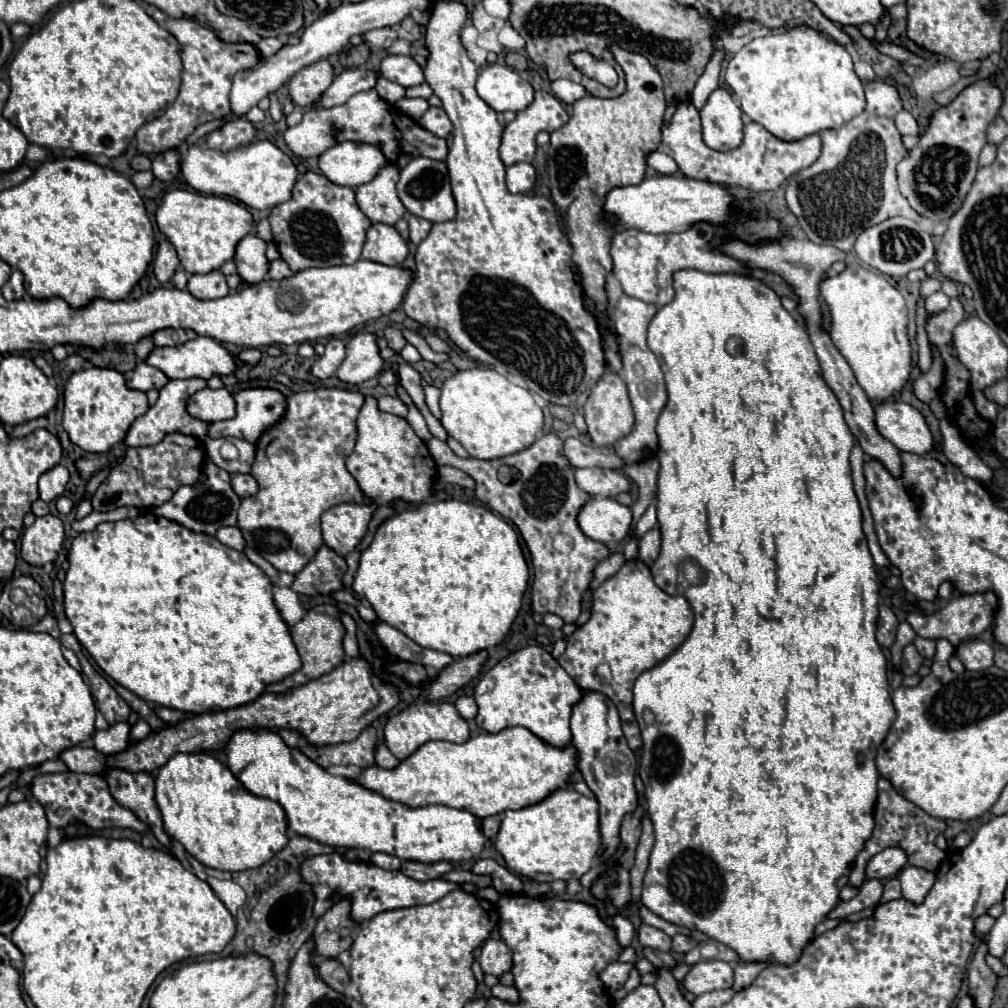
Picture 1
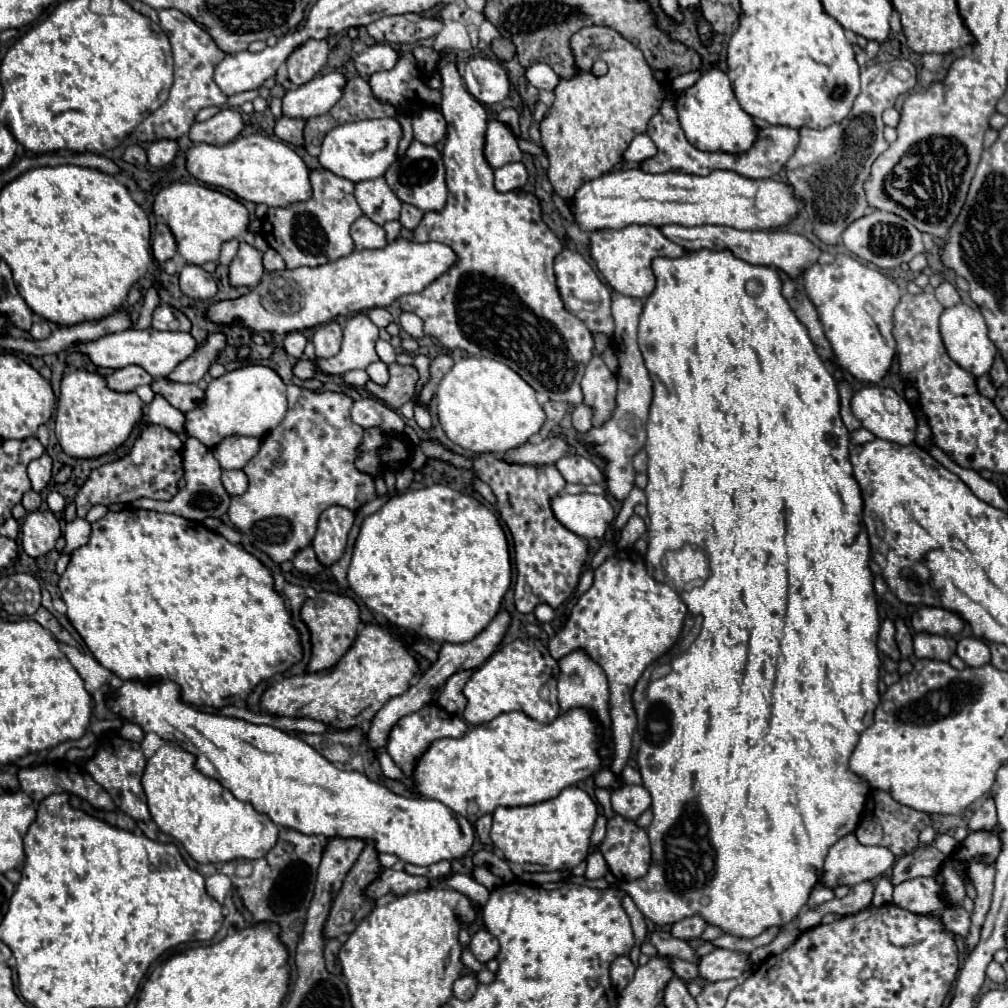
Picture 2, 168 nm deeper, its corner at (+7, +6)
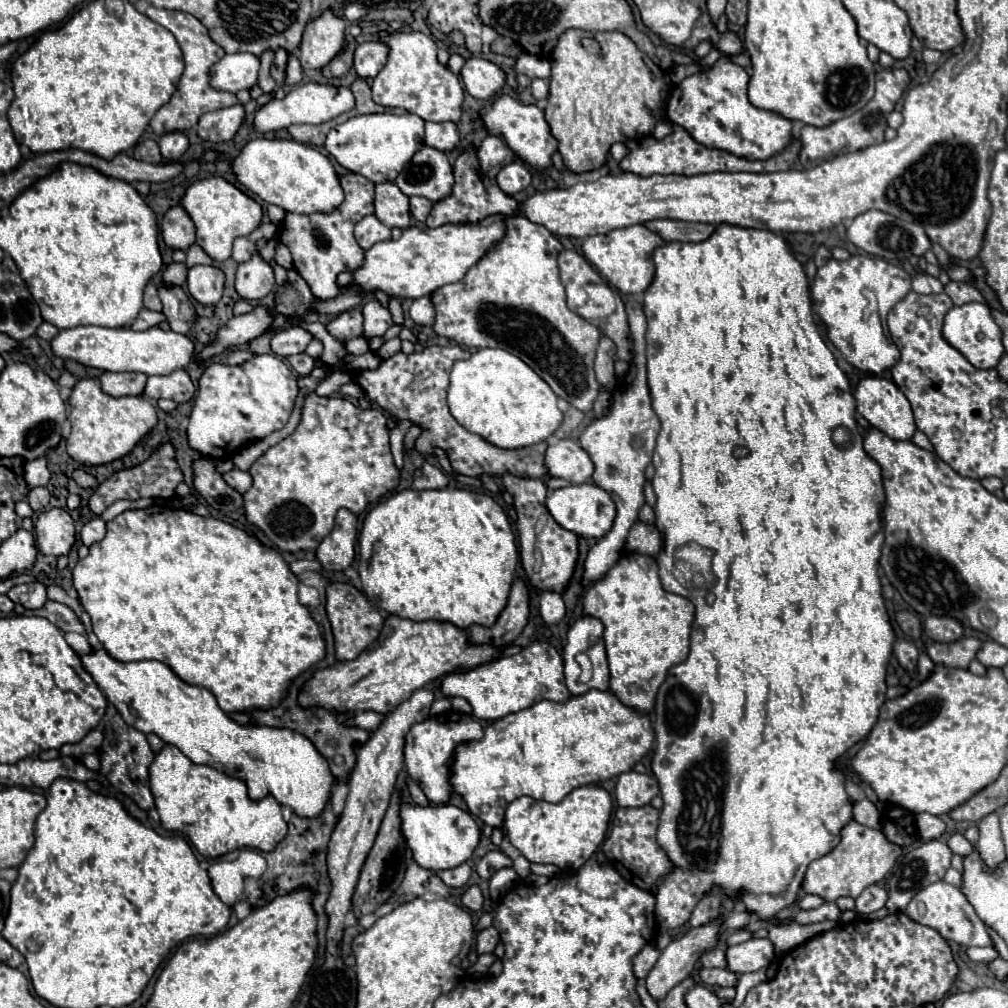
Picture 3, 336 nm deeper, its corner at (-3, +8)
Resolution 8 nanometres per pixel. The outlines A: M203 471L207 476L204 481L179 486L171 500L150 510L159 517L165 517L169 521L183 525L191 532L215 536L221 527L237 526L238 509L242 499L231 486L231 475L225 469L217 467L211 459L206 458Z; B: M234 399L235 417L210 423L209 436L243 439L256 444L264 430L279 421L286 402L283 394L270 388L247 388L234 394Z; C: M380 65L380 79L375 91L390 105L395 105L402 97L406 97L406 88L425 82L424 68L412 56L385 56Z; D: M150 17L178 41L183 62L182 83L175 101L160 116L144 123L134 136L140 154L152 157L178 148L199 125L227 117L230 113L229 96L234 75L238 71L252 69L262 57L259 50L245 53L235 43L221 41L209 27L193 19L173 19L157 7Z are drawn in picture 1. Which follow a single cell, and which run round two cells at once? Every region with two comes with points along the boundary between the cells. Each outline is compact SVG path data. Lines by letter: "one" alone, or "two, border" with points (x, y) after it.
A: one
B: one
C: two, border (380, 76), (384, 76), (406, 87)
D: one

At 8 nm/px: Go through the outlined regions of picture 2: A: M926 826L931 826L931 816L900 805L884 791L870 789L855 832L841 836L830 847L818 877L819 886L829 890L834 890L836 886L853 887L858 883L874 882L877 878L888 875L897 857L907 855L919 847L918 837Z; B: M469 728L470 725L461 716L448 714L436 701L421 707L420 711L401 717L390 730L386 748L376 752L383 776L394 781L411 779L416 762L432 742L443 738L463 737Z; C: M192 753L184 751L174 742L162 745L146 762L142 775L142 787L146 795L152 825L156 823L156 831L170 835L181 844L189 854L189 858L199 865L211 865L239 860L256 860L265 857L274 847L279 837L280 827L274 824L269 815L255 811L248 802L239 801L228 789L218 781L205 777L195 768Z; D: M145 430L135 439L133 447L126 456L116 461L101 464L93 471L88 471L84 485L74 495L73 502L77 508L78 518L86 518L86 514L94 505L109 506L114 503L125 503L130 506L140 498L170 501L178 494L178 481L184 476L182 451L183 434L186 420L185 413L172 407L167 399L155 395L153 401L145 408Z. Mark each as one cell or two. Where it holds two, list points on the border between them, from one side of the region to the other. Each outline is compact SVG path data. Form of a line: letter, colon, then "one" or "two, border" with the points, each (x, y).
A: two, border (855, 832), (854, 834), (860, 842), (868, 845), (885, 846), (896, 857)
B: two, border (385, 748), (394, 763), (405, 777)
C: one
D: two, border (147, 423), (159, 423), (178, 434)

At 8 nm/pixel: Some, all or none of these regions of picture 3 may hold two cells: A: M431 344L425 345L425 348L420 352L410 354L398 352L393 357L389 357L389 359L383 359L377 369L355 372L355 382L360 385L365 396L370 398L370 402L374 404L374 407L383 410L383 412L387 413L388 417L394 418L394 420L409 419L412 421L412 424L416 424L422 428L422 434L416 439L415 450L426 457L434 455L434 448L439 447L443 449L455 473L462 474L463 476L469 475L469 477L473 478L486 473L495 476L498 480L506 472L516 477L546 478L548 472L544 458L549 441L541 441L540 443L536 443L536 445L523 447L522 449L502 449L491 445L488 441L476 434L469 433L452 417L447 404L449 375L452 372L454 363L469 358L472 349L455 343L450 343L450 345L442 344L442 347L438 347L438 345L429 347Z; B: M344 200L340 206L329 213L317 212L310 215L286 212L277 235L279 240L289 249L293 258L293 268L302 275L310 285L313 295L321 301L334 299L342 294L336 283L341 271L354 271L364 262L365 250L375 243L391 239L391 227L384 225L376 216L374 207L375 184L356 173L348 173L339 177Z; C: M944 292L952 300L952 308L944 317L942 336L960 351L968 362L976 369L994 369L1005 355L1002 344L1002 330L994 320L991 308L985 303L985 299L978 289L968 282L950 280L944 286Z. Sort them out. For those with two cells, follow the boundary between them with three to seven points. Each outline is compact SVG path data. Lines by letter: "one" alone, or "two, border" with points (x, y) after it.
A: one
B: two, border (372, 215), (364, 216), (353, 228), (355, 240), (364, 250)
C: two, border (984, 303), (970, 301), (953, 306)

